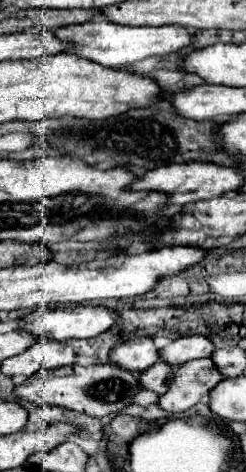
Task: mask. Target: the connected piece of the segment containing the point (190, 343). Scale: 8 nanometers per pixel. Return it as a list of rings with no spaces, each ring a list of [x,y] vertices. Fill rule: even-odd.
[[[192,335],[192,337],[178,337],[176,341],[168,343],[166,347],[160,349],[160,359],[172,367],[186,363],[190,359],[200,359],[200,357],[210,357],[214,351],[214,345],[210,339],[202,335]]]

